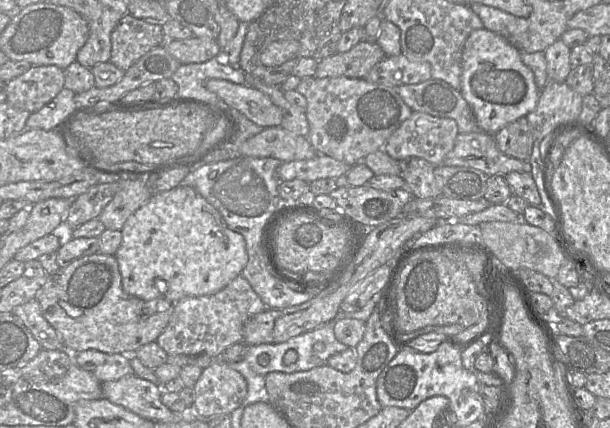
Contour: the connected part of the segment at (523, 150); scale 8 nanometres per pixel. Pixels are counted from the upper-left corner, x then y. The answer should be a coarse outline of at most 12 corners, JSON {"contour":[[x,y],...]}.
{"contour":[[527,117],[493,135],[504,154],[529,160],[533,136]]}

